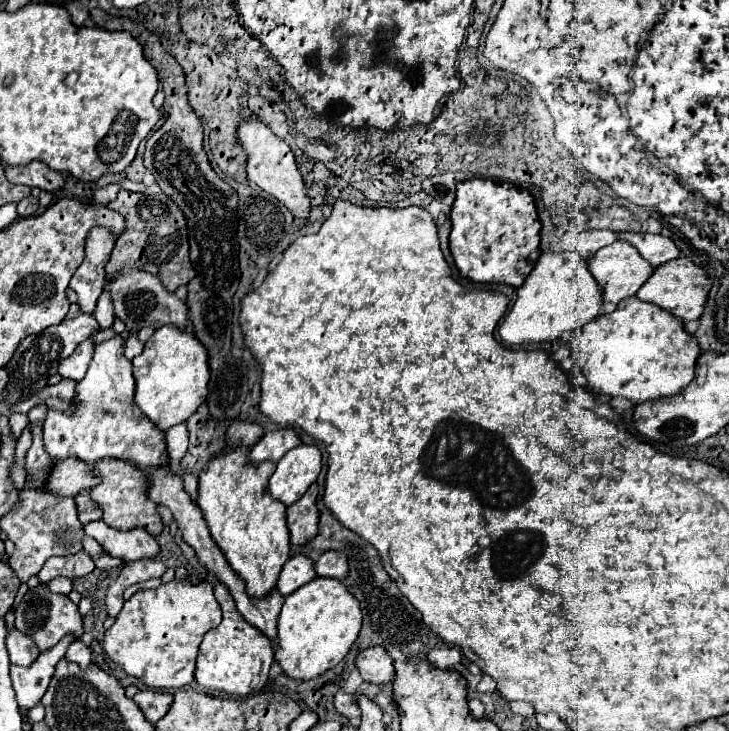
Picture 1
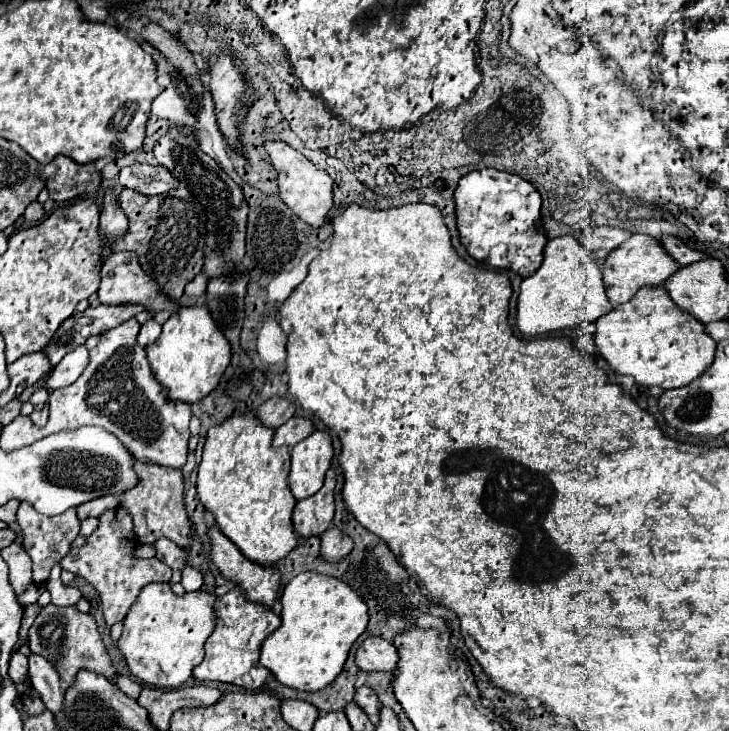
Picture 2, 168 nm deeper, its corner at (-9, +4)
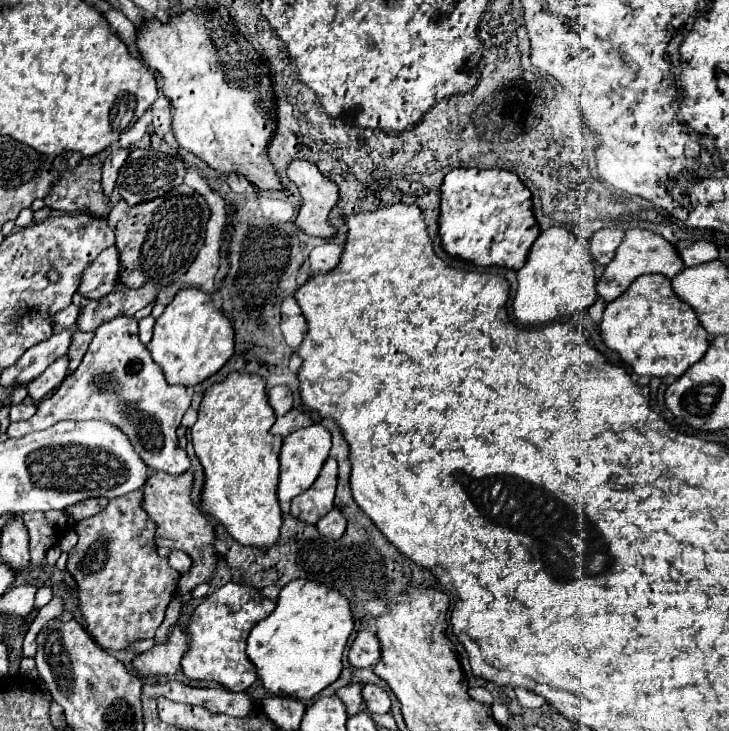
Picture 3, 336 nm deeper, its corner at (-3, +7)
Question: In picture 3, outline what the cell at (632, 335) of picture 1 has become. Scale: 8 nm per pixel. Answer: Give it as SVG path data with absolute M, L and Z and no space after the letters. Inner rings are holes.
M640 276L622 296L618 296L616 300L606 304L604 310L604 318L600 324L600 332L604 338L604 344L612 350L616 350L622 360L638 374L638 376L682 376L692 364L696 364L698 360L704 358L710 340L708 340L708 332L698 324L698 318L694 314L694 310L682 302L676 292L670 286L670 280L666 276Z

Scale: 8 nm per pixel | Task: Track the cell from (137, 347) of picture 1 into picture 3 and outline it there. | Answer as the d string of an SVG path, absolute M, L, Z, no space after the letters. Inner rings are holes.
M152 316L140 320L140 342L142 344L148 344L152 340L152 328L154 328L154 318Z

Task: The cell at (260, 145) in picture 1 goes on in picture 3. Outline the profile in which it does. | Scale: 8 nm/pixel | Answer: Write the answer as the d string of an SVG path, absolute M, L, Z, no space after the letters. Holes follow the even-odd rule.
M294 160L288 166L288 178L298 186L302 206L296 224L302 232L320 238L332 238L336 230L328 224L328 214L338 202L338 186L328 180L312 162Z

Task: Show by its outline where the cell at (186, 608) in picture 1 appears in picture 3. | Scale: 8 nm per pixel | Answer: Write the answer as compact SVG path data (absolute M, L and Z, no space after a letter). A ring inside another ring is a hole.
M174 626L166 644L156 644L134 660L134 668L142 676L172 676L180 668L180 660L188 648L188 636L182 626Z

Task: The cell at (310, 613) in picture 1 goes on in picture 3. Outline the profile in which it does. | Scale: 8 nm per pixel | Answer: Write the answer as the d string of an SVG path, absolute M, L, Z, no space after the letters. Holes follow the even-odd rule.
M292 580L280 590L276 610L252 628L248 636L246 656L254 664L256 674L262 680L262 686L266 688L268 694L290 696L296 700L310 700L340 676L342 652L352 628L354 628L354 620L352 620L350 604L340 592L310 580Z

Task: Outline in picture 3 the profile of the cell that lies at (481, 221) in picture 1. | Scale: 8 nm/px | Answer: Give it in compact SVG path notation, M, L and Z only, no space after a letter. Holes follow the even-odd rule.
M458 168L444 176L440 192L438 234L442 248L450 256L470 260L476 266L506 266L512 270L524 266L540 226L532 214L532 194L516 174L508 170Z

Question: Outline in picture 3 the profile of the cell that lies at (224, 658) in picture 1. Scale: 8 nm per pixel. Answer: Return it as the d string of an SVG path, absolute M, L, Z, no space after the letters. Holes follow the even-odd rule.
M228 582L214 590L196 606L186 624L190 646L182 656L182 672L192 680L210 680L232 692L248 690L256 680L256 670L246 656L246 638L262 618L268 618L274 612L274 608L276 602L262 596L254 586Z

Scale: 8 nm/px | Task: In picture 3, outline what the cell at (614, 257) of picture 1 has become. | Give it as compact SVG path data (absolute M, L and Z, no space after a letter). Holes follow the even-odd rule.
M632 228L626 232L620 248L616 250L614 260L606 266L596 290L598 294L606 300L612 302L616 300L622 292L626 292L626 288L630 288L630 284L642 276L642 274L662 274L666 278L674 278L680 270L684 268L684 262L680 260L680 254L676 252L676 246L670 244L668 240L664 240L662 236L650 232L650 230L642 230L642 228Z

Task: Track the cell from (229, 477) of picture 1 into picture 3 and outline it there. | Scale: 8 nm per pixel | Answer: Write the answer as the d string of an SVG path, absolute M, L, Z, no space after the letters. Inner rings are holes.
M232 372L222 382L212 384L200 402L198 420L192 426L192 444L204 466L206 484L204 484L204 510L220 520L230 536L240 544L248 546L270 546L280 536L282 512L276 498L278 486L278 452L282 446L282 438L270 432L276 416L266 396L266 382L256 374L240 374Z

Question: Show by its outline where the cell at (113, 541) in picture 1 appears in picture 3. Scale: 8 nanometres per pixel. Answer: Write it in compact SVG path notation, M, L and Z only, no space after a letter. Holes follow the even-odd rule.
M172 550L168 562L170 562L170 566L176 568L180 574L188 572L190 566L192 566L192 558L190 558L186 552L182 552L182 550Z

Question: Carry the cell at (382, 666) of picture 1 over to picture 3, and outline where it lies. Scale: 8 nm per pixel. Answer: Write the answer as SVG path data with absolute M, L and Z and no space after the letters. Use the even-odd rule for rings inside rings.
M370 628L358 632L350 646L348 660L354 668L370 668L380 660L380 642Z

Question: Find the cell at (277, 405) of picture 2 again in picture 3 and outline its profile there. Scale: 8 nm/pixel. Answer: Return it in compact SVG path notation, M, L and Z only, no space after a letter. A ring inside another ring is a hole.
M274 386L268 390L268 402L276 416L284 416L292 408L292 392L288 386Z

